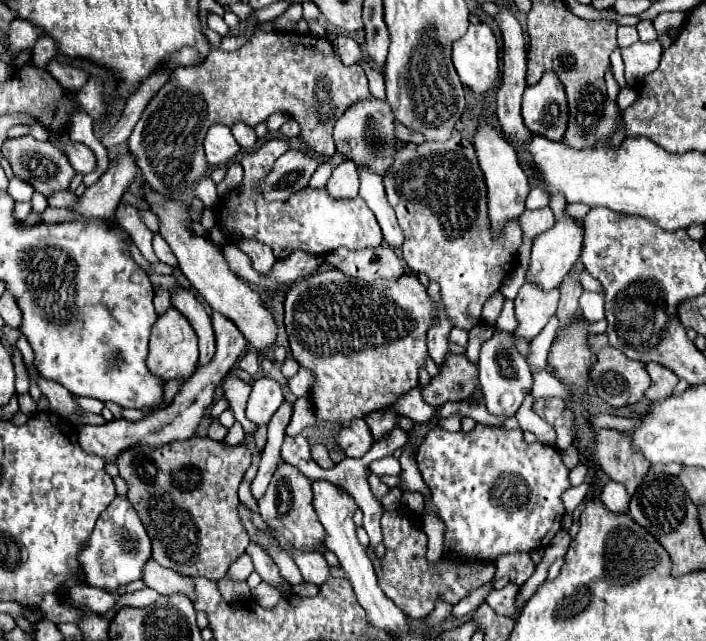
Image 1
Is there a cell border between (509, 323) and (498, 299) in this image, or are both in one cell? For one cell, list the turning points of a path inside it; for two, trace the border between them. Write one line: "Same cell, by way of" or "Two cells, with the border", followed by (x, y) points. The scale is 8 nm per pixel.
Two cells, with the border (495, 326), (496, 321), (498, 320), (500, 313), (502, 312), (502, 307), (505, 299)

